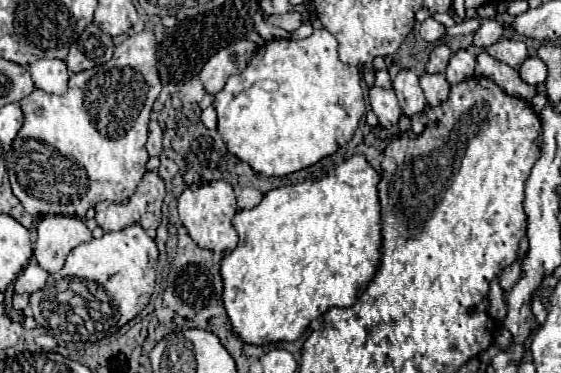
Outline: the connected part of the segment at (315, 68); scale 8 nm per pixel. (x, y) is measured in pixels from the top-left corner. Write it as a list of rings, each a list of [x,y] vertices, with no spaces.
[[[322,28],[322,30],[314,30],[314,34],[308,36],[308,38],[304,38],[304,40],[294,40],[294,38],[270,40],[264,46],[260,46],[260,50],[256,52],[256,56],[248,64],[248,68],[244,72],[236,74],[236,76],[230,76],[228,82],[226,82],[226,86],[222,88],[222,92],[216,94],[214,108],[218,112],[218,132],[222,134],[222,138],[226,142],[226,148],[236,158],[240,158],[242,162],[248,162],[256,172],[260,172],[264,176],[288,176],[292,172],[298,172],[302,168],[308,168],[308,166],[320,162],[322,158],[334,154],[340,146],[344,146],[352,138],[352,134],[358,128],[358,122],[360,122],[360,118],[364,114],[364,94],[362,94],[362,86],[360,86],[360,72],[358,72],[358,68],[340,62],[336,38],[328,30]]]

